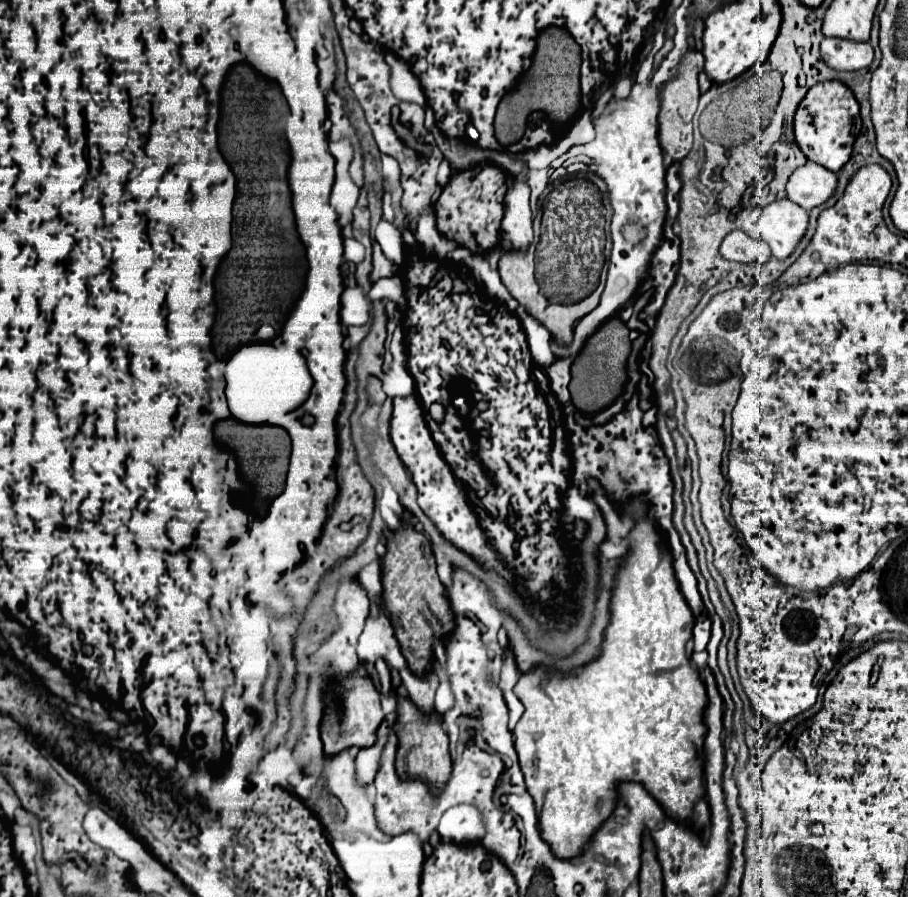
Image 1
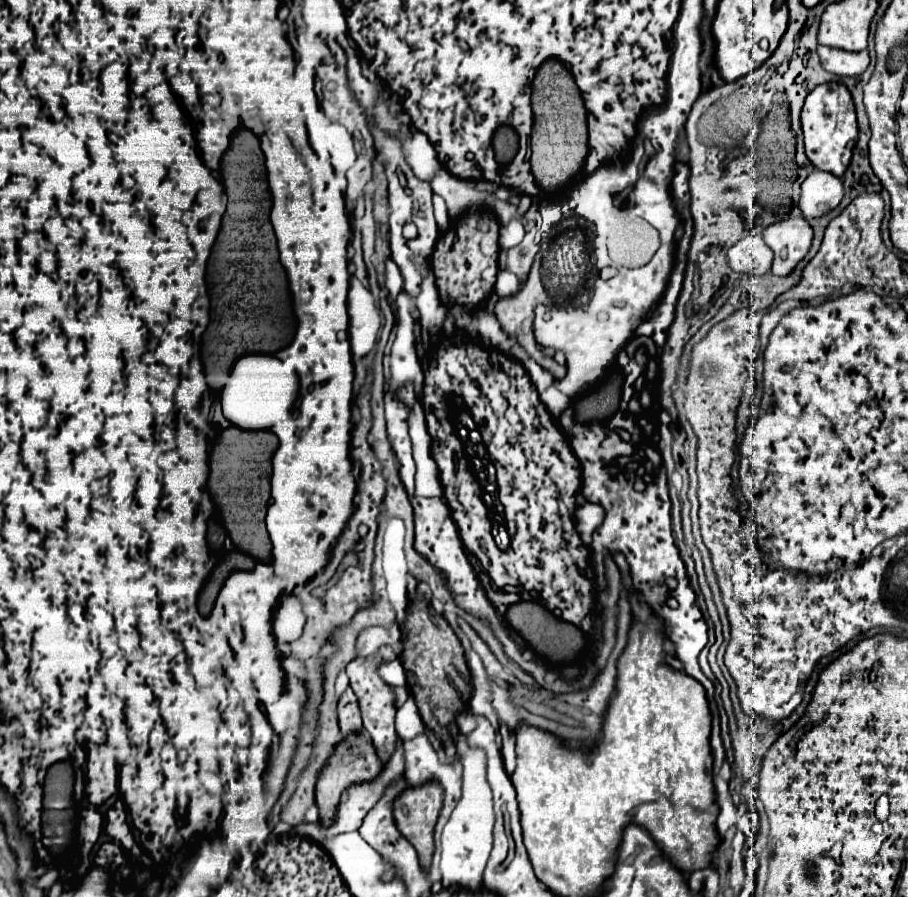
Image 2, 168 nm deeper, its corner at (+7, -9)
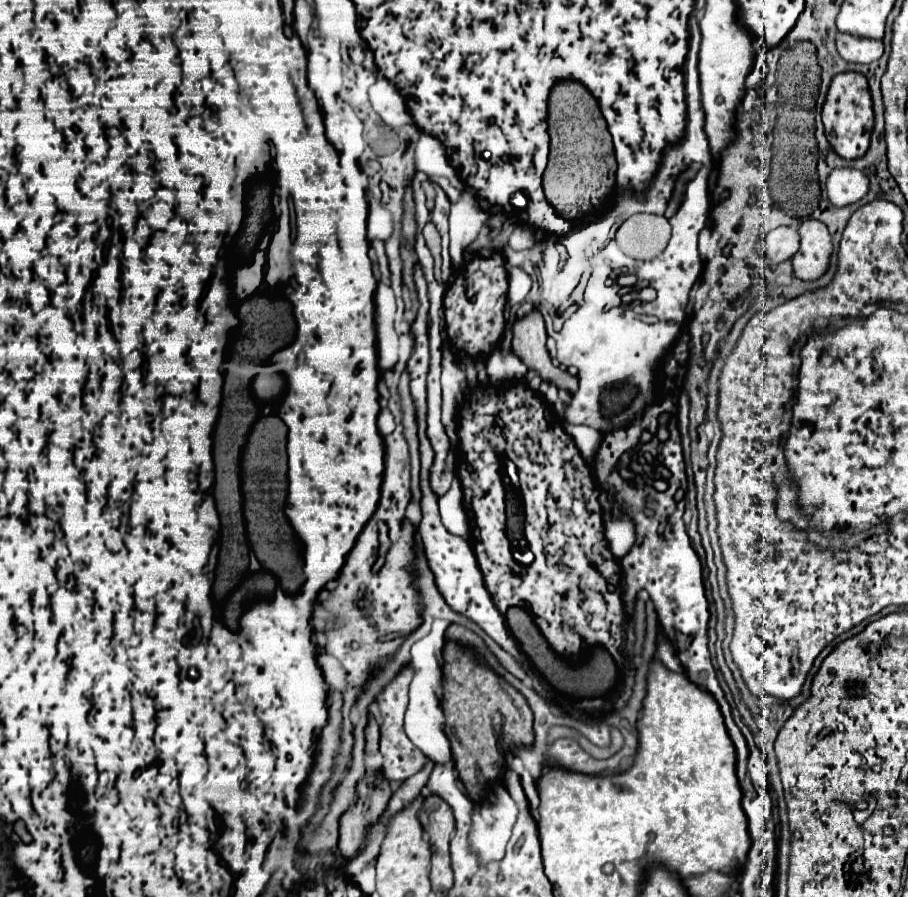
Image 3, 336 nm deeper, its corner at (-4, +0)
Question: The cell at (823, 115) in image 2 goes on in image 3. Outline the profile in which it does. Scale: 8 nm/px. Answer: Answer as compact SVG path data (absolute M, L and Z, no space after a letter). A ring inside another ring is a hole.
M848 71L832 79L826 93L826 101L822 105L822 123L830 145L842 159L860 159L866 153L874 127L874 113L868 83L862 73Z

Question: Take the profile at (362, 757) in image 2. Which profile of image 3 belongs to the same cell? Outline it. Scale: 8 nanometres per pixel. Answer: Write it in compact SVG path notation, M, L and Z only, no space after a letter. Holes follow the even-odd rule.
M364 781L358 783L356 803L340 817L338 849L344 857L352 857L362 849L364 829L380 817L380 813L388 803L386 797L388 793L382 793L380 785L368 785Z

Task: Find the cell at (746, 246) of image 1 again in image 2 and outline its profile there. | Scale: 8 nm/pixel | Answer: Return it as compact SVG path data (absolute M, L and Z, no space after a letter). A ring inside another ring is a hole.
M749 234L743 240L739 240L733 248L729 248L727 258L733 270L761 276L771 270L773 252L759 234Z

